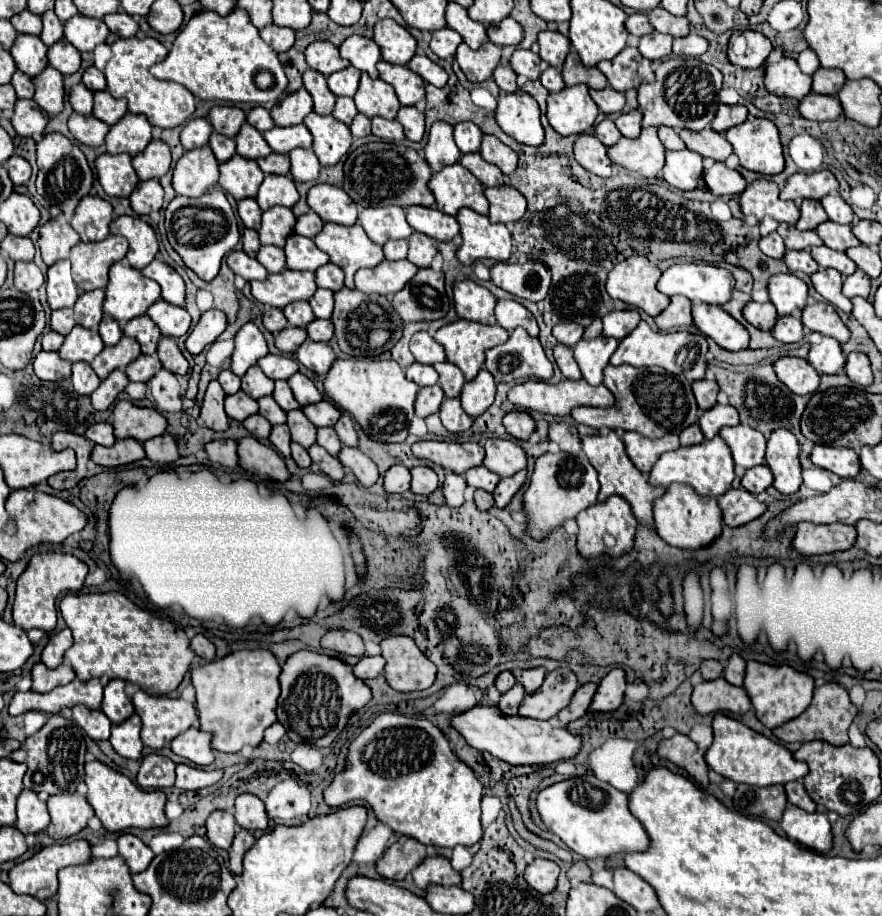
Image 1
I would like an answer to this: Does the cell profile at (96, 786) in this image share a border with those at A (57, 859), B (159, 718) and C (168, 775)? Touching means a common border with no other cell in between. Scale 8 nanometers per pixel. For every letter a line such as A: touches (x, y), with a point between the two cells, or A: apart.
A: apart
B: apart
C: touches (145, 788)

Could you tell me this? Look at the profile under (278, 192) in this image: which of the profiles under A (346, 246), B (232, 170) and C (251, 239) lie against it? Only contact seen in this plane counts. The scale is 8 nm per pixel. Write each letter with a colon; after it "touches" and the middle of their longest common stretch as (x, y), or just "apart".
A: apart
B: touches (259, 186)
C: apart

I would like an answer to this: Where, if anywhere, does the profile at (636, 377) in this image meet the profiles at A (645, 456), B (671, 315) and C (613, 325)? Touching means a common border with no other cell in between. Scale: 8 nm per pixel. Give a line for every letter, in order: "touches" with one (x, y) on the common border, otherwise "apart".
A: touches (649, 436)
B: apart
C: apart

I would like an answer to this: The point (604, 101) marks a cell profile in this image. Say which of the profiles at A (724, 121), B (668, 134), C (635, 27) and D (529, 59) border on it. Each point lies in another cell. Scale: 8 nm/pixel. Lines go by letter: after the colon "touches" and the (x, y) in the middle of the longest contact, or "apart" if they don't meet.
A: apart
B: apart
C: apart
D: apart

